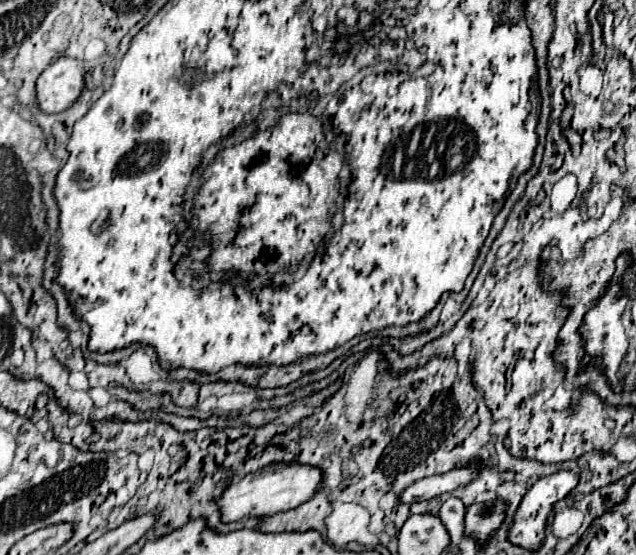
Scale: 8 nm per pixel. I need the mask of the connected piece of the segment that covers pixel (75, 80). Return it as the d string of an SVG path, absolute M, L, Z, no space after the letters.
M59 57L37 79L37 99L43 113L69 109L85 89L85 73L77 59Z

